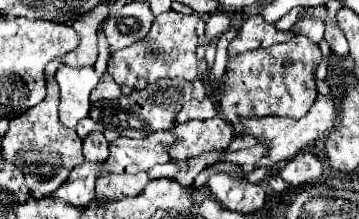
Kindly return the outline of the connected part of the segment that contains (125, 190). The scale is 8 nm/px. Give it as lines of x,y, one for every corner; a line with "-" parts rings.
140,172
140,174
134,174
134,176
118,176
118,174
114,174
114,176
100,178
96,182
96,194
106,196
110,200
116,200
116,198
140,194
146,184
148,184
146,172

